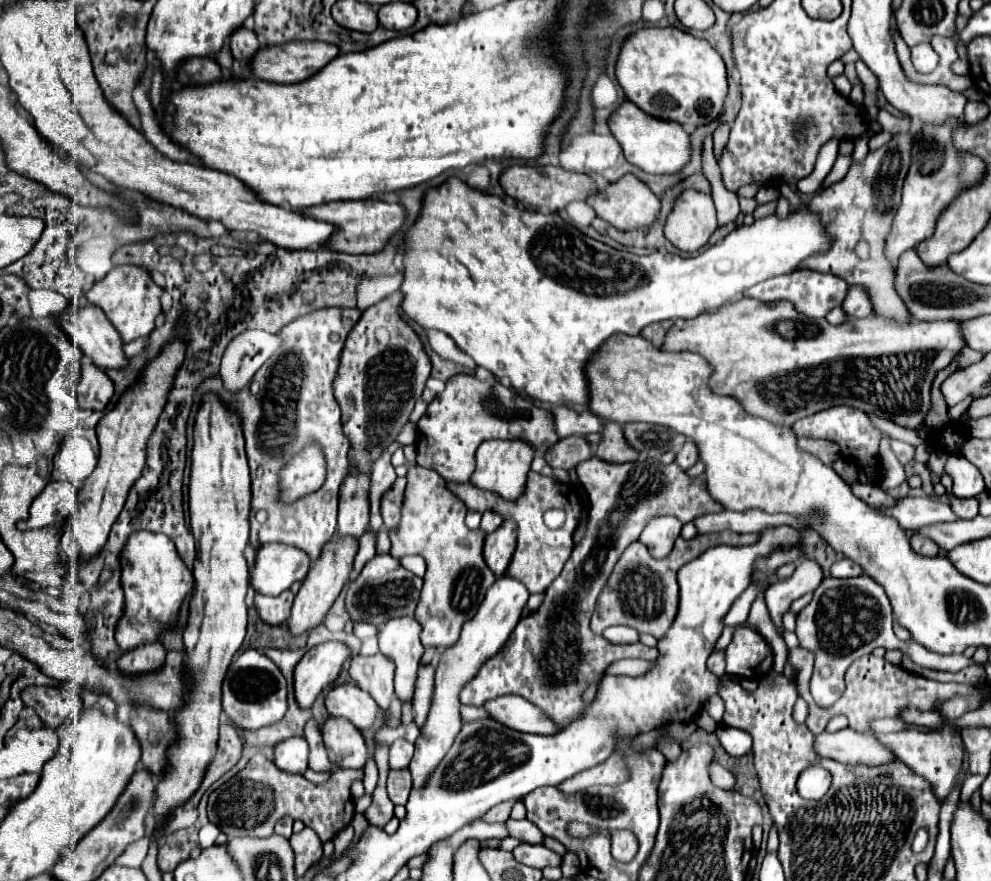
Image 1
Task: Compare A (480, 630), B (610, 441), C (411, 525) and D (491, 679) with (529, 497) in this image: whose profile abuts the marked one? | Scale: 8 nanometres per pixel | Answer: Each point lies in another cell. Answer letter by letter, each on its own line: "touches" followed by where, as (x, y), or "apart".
A: touches (520, 579)
B: apart
C: touches (457, 496)
D: touches (561, 569)

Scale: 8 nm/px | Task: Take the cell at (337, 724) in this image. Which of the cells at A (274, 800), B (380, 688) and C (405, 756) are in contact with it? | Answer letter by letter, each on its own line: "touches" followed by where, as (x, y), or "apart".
A: touches (348, 768)
B: apart
C: apart

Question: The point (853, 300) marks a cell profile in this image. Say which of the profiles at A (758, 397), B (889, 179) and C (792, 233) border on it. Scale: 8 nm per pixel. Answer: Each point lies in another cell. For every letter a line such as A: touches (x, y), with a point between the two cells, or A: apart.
A: touches (861, 317)
B: touches (868, 293)
C: apart

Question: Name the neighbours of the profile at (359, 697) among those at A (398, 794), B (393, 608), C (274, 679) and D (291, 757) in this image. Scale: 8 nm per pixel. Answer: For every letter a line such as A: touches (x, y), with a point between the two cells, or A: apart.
A: apart
B: apart
C: apart
D: apart

